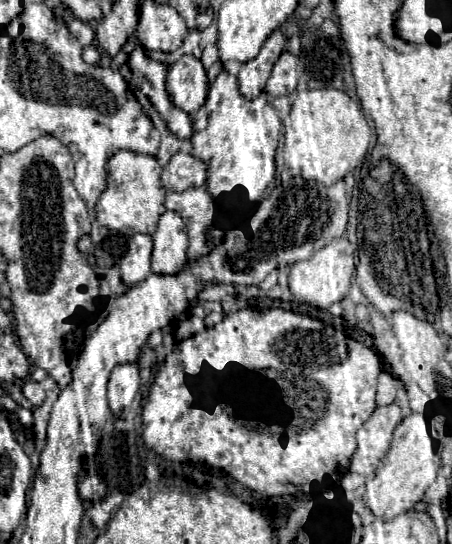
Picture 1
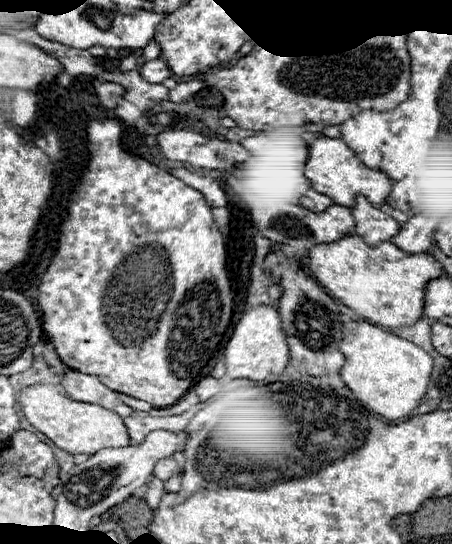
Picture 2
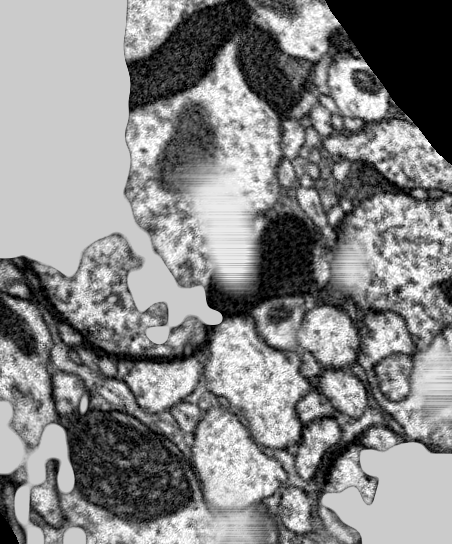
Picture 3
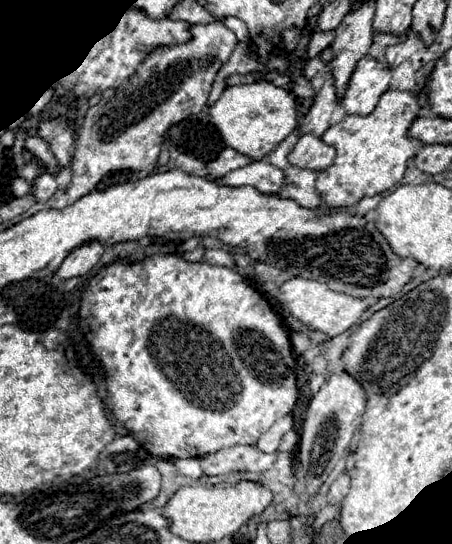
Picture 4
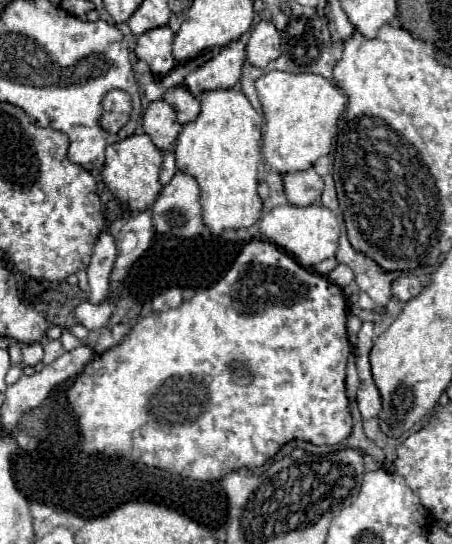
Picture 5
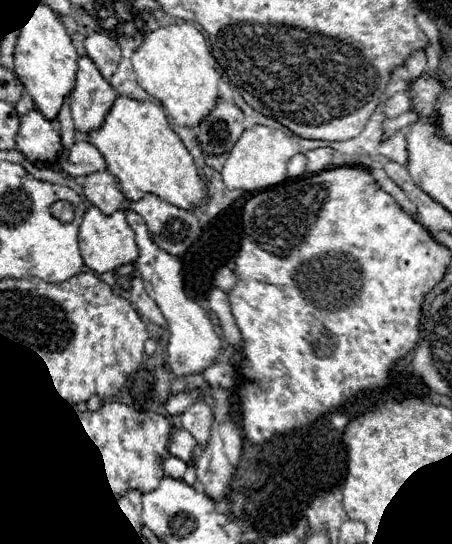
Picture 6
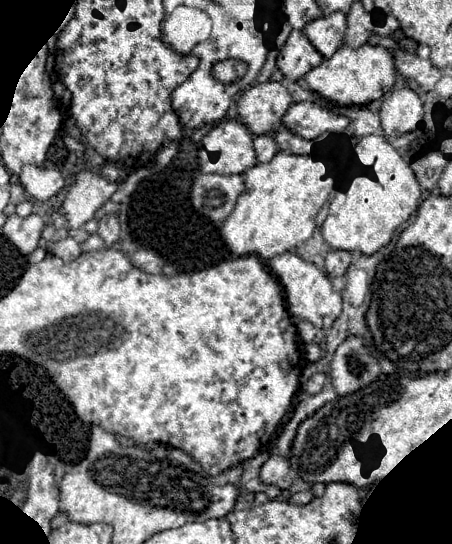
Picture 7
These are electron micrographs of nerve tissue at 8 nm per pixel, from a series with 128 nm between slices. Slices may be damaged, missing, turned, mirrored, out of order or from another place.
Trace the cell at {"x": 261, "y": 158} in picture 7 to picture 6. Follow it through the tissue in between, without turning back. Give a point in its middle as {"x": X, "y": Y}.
{"x": 192, "y": 344}

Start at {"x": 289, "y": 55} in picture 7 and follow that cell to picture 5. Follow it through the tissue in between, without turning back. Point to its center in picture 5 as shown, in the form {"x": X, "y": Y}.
{"x": 155, "y": 47}

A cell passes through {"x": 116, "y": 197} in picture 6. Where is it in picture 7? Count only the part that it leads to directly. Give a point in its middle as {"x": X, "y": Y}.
{"x": 262, "y": 107}

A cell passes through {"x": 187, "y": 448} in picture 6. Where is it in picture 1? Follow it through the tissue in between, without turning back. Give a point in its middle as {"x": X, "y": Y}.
{"x": 33, "y": 391}

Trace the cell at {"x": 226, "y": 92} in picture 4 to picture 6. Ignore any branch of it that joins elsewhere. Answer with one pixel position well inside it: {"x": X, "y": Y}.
{"x": 108, "y": 243}

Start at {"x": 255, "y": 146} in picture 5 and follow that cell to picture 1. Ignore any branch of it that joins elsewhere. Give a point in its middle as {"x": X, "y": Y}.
{"x": 240, "y": 139}

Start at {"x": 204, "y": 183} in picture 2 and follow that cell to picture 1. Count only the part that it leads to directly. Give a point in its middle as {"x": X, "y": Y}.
{"x": 192, "y": 326}

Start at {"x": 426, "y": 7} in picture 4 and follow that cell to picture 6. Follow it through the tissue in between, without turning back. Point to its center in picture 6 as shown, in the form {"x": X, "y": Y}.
{"x": 0, "y": 83}

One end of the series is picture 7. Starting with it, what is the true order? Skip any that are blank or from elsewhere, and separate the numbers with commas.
7, 3, 5, 6, 2, 1, 4

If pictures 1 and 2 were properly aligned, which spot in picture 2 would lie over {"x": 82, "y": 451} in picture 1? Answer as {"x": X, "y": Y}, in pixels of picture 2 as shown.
{"x": 96, "y": 105}

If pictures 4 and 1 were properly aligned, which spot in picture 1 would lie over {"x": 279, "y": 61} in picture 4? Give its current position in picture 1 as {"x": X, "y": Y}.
{"x": 97, "y": 124}

